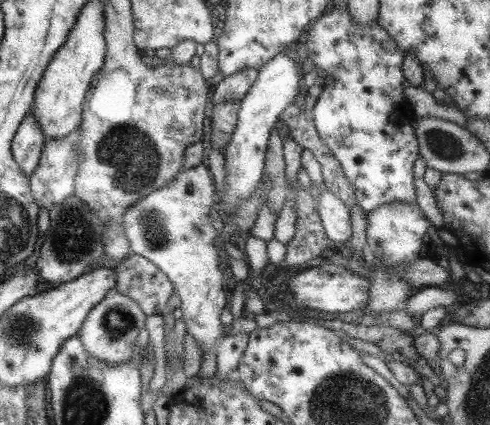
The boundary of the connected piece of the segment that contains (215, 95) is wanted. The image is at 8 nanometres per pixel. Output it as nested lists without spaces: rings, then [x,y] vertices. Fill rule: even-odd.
[[[244,68],[230,76],[217,78],[213,85],[211,103],[214,105],[228,100],[240,100],[250,89],[257,74],[256,68]]]

